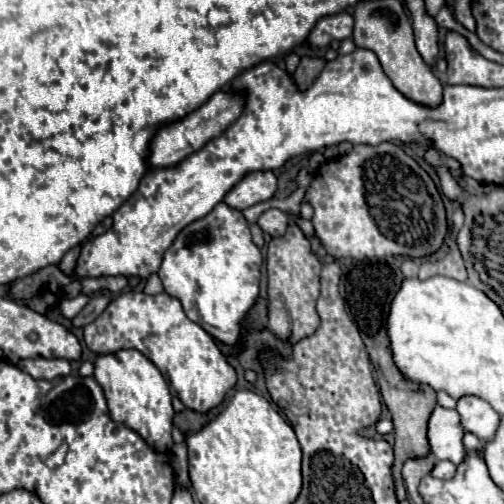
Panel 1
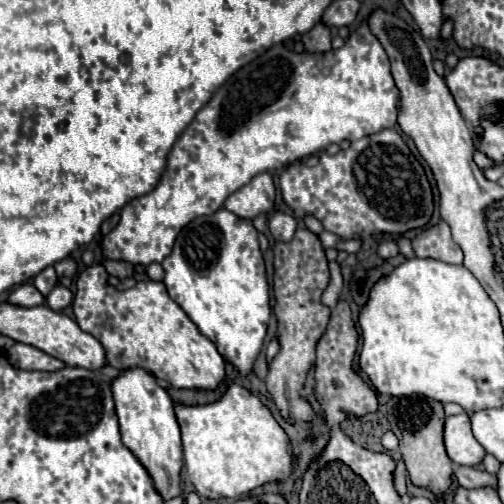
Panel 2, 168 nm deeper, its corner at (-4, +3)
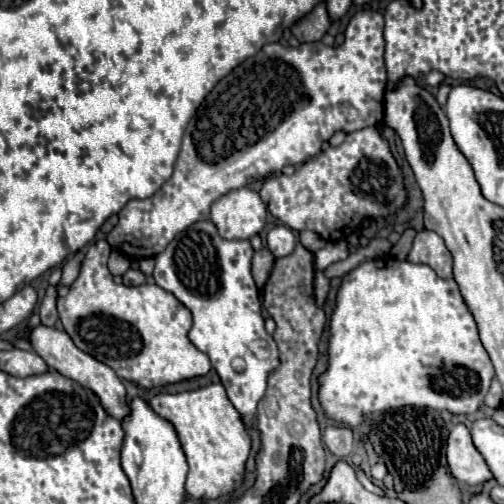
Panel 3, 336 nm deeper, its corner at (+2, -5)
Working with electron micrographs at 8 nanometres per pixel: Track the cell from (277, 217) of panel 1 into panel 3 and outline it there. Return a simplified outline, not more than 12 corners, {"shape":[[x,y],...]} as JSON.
{"shape":[[285,226],[267,234],[267,246],[275,258],[295,250],[295,234]]}

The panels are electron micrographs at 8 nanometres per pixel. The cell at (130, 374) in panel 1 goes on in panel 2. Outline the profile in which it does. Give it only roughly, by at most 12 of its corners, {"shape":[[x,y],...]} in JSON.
{"shape":[[145,368],[111,384],[123,444],[181,494],[173,400]]}

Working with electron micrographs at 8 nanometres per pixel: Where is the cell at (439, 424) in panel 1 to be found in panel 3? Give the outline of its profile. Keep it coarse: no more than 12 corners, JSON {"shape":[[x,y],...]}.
{"shape":[[463,424],[451,428],[447,462],[463,484],[493,478]]}

